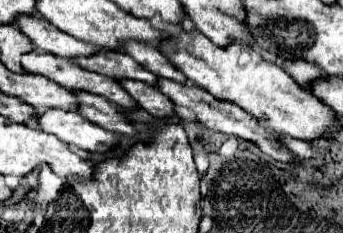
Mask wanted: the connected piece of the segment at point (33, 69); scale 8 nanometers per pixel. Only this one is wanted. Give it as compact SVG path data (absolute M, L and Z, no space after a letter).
M31 51L21 59L21 65L29 73L39 73L49 77L51 81L59 83L65 89L77 89L77 91L89 91L95 95L105 97L111 103L117 103L121 107L135 107L137 103L129 97L129 93L119 87L115 79L109 79L107 75L97 75L93 71L81 69L79 65L71 63L69 59L61 59L49 53L37 53Z

